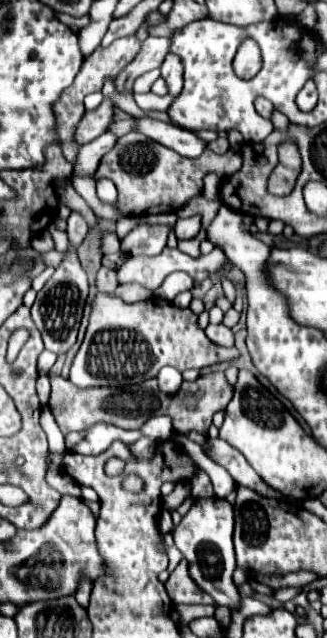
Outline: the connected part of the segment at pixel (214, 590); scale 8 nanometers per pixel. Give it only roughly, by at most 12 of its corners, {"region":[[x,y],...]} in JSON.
{"region":[[194,502],[172,534],[198,588],[236,608],[232,504]]}

